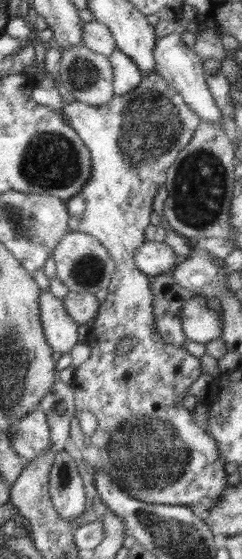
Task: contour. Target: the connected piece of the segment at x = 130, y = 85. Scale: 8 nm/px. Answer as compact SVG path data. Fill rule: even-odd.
M116 49L109 58L114 70L115 95L121 96L133 92L133 89L139 86L145 77L142 70L129 55L121 50Z

